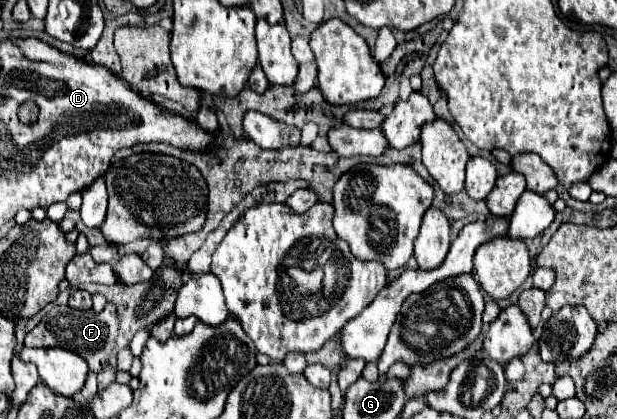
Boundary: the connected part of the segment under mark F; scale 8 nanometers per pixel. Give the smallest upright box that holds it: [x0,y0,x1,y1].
[24,302,118,374]

